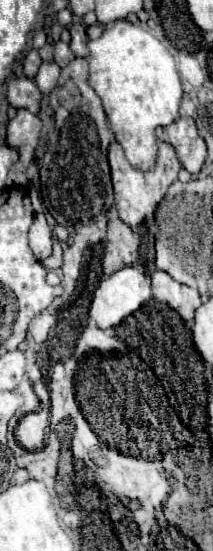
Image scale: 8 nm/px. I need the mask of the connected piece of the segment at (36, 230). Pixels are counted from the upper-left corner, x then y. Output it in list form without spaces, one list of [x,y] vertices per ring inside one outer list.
[[[36,214],[36,220],[30,230],[30,248],[34,256],[44,262],[52,256],[52,230],[44,218],[44,214]]]

